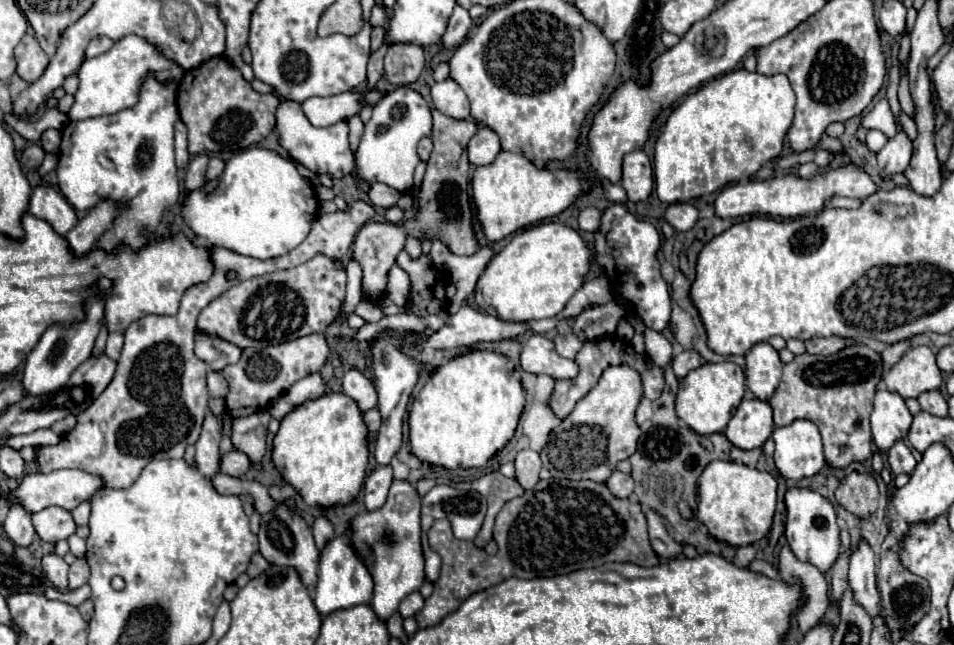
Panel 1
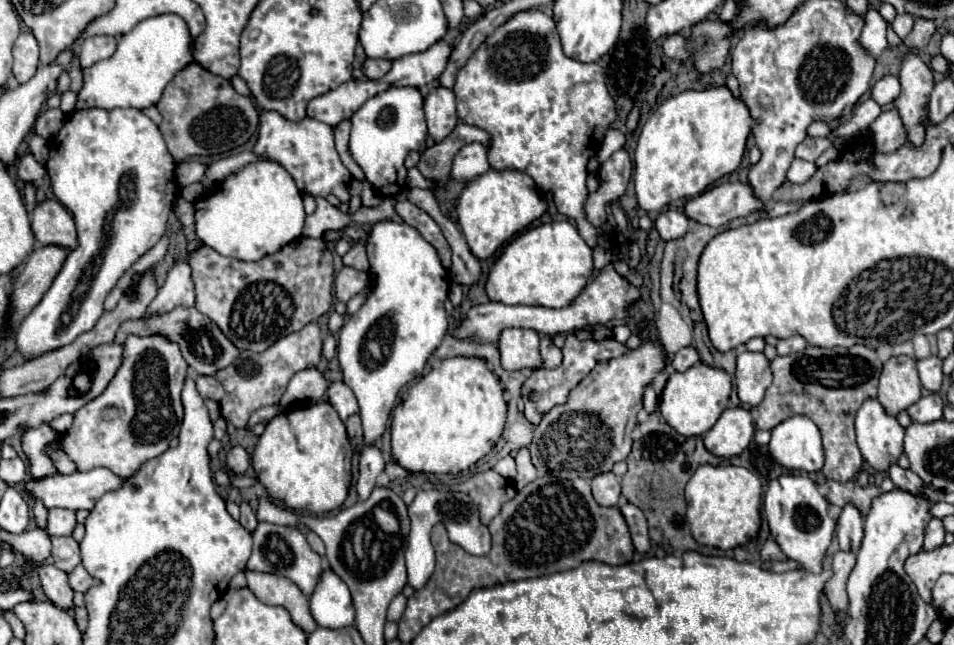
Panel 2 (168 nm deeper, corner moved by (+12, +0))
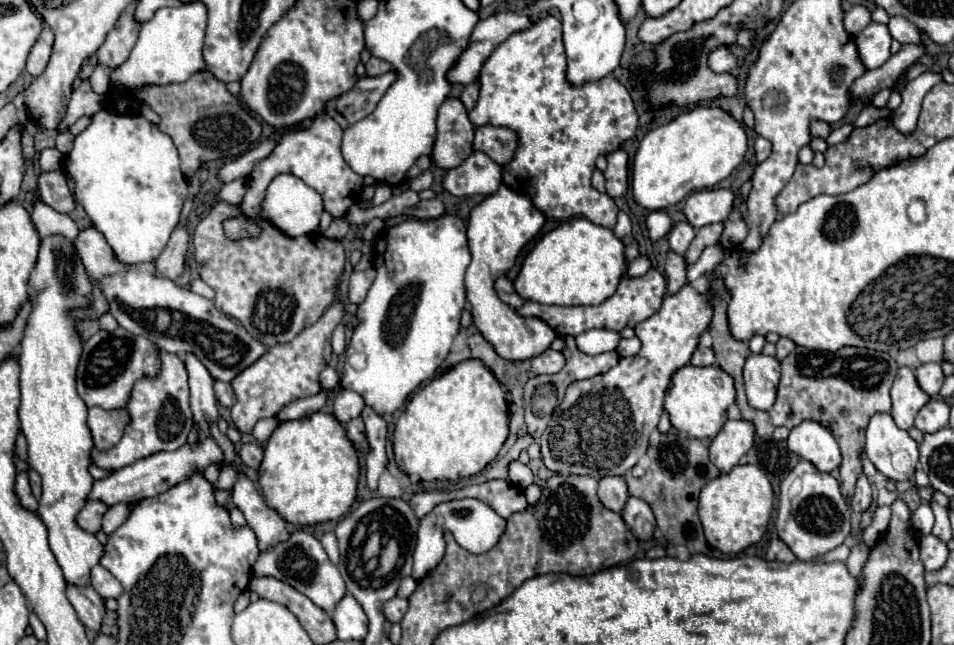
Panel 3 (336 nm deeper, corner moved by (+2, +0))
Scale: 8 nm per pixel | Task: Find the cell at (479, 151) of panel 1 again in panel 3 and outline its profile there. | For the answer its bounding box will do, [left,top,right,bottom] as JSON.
[442,150,502,196]

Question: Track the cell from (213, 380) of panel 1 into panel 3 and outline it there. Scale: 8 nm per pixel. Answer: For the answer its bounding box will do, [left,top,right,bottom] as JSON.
[214,380,234,408]

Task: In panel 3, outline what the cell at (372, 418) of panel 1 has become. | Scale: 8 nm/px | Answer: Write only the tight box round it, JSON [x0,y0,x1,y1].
[346,418,368,452]

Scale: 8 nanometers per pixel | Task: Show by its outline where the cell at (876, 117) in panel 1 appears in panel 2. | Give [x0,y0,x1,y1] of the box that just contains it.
[872,76,900,104]

